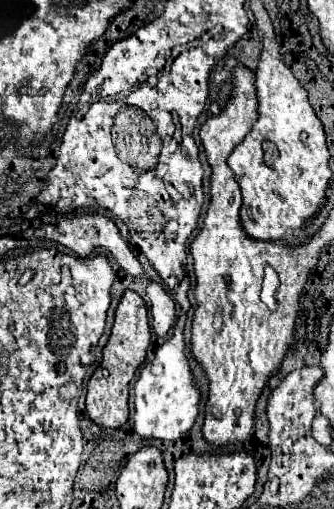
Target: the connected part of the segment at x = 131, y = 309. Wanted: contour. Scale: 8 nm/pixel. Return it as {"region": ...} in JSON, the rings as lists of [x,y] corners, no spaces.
{"region":[[[126,291],[116,309],[112,335],[102,353],[104,355],[102,369],[108,371],[108,377],[104,377],[102,369],[99,367],[88,381],[86,415],[96,425],[106,427],[106,429],[120,429],[126,425],[126,421],[128,421],[128,385],[130,385],[136,369],[144,363],[148,347],[150,347],[150,325],[148,325],[146,303],[138,293]]]}

